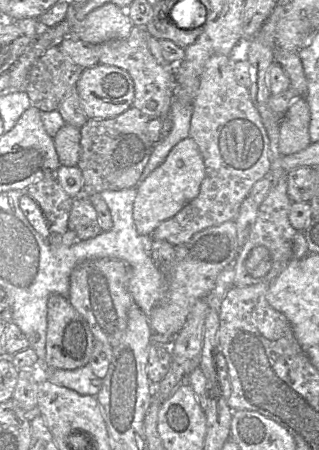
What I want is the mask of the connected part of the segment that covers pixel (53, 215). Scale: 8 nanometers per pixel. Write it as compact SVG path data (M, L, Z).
M56 179L37 181L25 191L42 210L50 233L62 235L69 229L68 218L74 198L63 190Z

